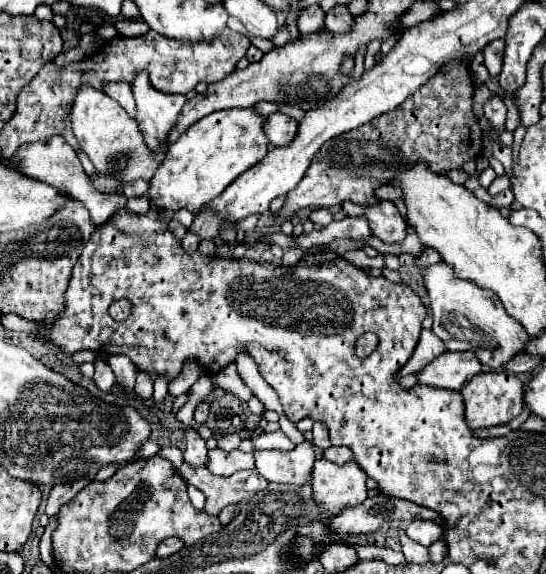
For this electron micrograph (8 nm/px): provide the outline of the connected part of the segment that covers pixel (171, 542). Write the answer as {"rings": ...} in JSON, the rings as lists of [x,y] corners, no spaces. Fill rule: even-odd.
{"rings":[[[169,537],[169,539],[165,539],[161,545],[159,545],[159,549],[157,549],[157,557],[169,557],[169,555],[175,555],[179,549],[183,549],[185,547],[185,543],[183,543],[183,539],[179,539],[179,537]]]}

